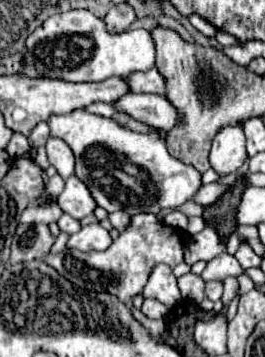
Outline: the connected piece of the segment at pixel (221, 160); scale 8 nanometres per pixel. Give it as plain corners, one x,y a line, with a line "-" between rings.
228,124
224,126
214,142
212,142
212,152
210,152
210,164
212,168
220,174
232,174
246,162
246,136
242,130
242,124

